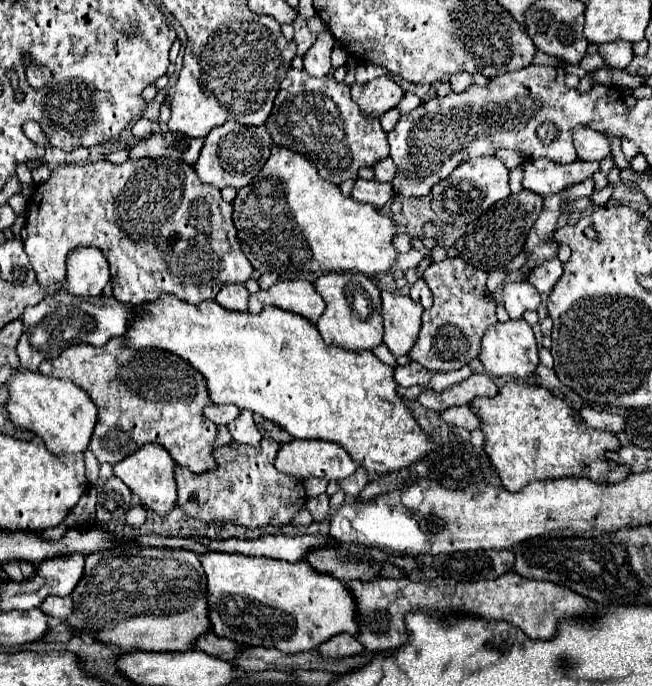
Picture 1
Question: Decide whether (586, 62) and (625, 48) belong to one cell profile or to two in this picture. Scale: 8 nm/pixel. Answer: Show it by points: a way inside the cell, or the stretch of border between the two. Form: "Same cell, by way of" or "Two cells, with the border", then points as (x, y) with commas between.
Two cells, with the border (598, 52), (601, 54), (601, 57), (604, 57), (604, 60), (606, 60), (607, 64), (611, 67)

